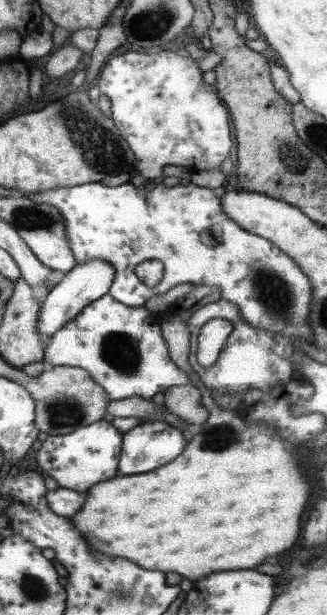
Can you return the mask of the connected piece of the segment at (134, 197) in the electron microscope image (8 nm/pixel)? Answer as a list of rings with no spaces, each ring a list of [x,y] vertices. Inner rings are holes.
[[[91,182],[79,184],[73,187],[57,187],[51,189],[51,191],[41,191],[41,194],[30,194],[29,196],[23,196],[26,199],[32,201],[32,203],[47,203],[52,207],[55,207],[55,210],[59,211],[61,218],[65,225],[67,246],[73,254],[75,259],[75,264],[80,265],[85,261],[90,261],[91,259],[103,259],[107,261],[115,271],[115,277],[111,281],[111,285],[108,289],[108,294],[122,303],[127,307],[141,307],[145,305],[145,302],[152,295],[161,295],[165,293],[169,288],[174,285],[179,285],[183,283],[191,283],[193,285],[207,285],[207,286],[217,286],[219,287],[219,298],[223,300],[230,301],[239,308],[239,315],[249,326],[256,327],[256,329],[261,329],[273,333],[280,333],[284,337],[297,337],[299,341],[304,346],[307,342],[307,337],[309,337],[309,323],[307,323],[307,307],[309,307],[309,283],[307,283],[307,277],[303,277],[303,273],[299,273],[299,269],[295,267],[295,263],[291,263],[291,259],[287,259],[287,255],[283,251],[279,251],[273,243],[258,237],[257,235],[252,235],[250,232],[243,231],[242,228],[239,228],[231,219],[227,218],[220,207],[220,199],[217,199],[213,194],[212,189],[200,187],[192,183],[188,185],[176,184],[175,186],[165,187],[163,184],[156,184],[153,187],[151,192],[141,190],[133,186],[130,182],[115,186],[109,187],[101,184],[100,182]],[[150,260],[159,261],[164,267],[164,275],[159,284],[155,287],[148,288],[143,285],[134,274],[134,268],[142,262],[147,262]]]

